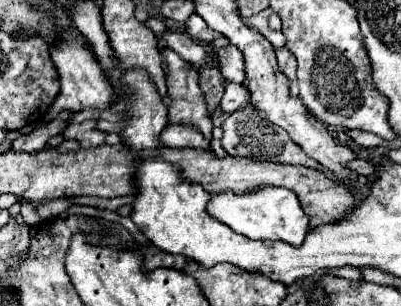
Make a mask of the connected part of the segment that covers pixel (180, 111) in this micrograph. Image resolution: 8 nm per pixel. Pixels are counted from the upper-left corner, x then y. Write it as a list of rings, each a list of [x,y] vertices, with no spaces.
[[[169,47],[161,49],[161,57],[167,63],[167,95],[171,97],[169,105],[169,125],[191,125],[211,141],[211,121],[207,115],[203,93],[197,85],[197,71],[183,61]]]

